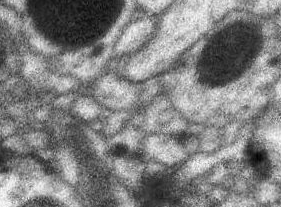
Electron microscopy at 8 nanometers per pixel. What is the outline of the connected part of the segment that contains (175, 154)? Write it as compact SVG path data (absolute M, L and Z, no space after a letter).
M164 133L144 134L141 148L137 154L145 162L152 160L166 167L177 168L182 166L191 156L185 150L182 138Z

